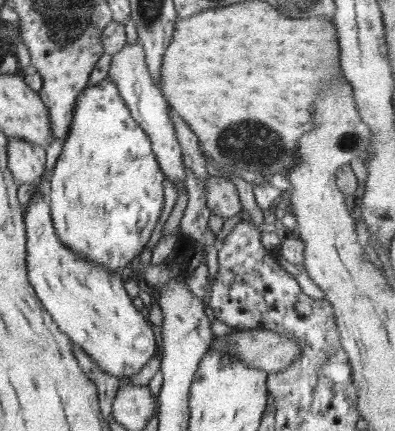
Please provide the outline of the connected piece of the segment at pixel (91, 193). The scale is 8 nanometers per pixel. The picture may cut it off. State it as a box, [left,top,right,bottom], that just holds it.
[48,78,164,271]

